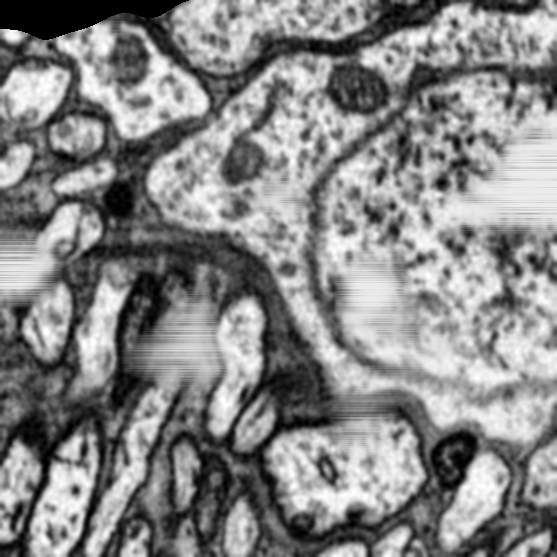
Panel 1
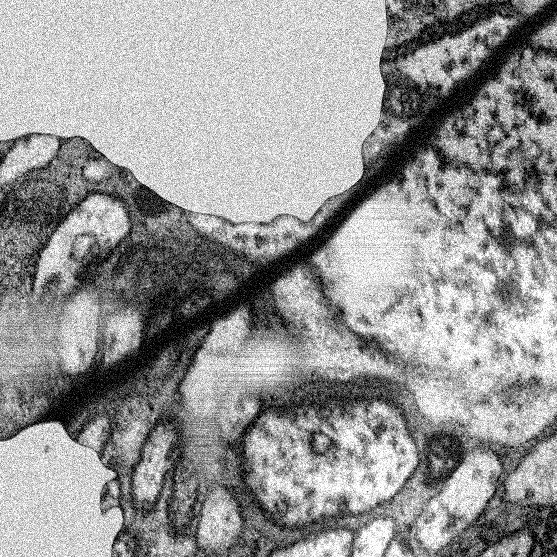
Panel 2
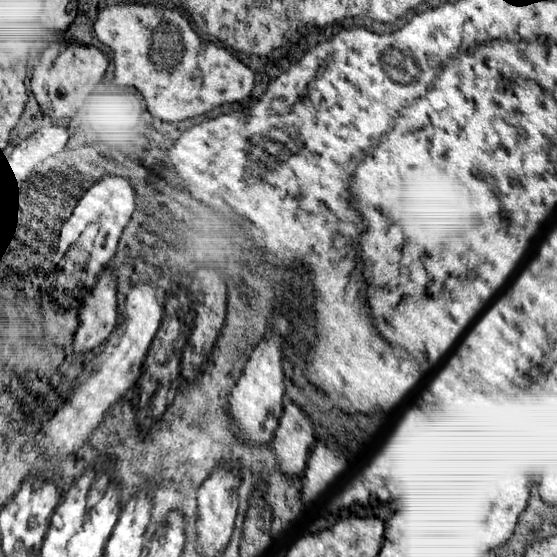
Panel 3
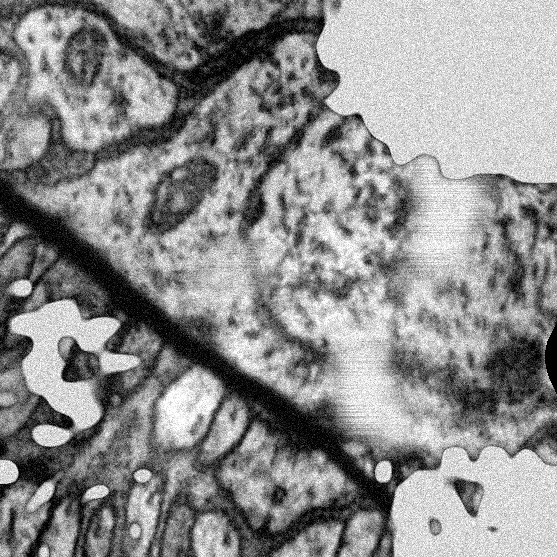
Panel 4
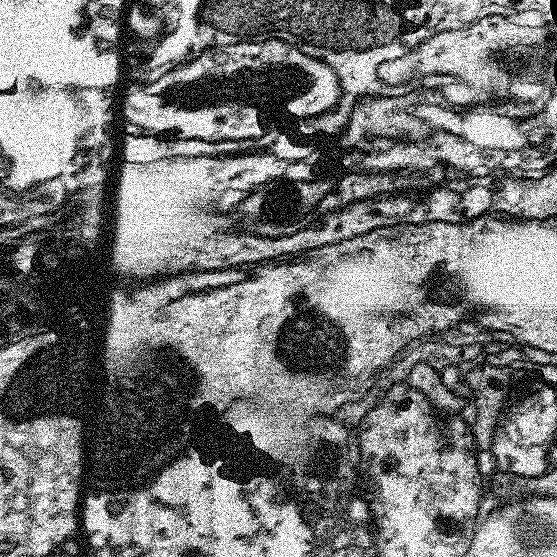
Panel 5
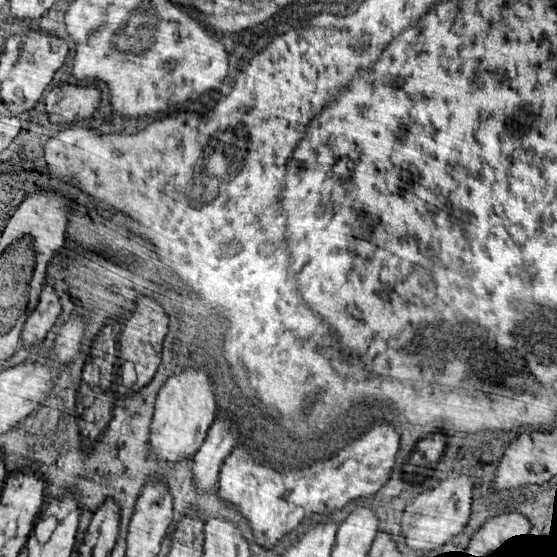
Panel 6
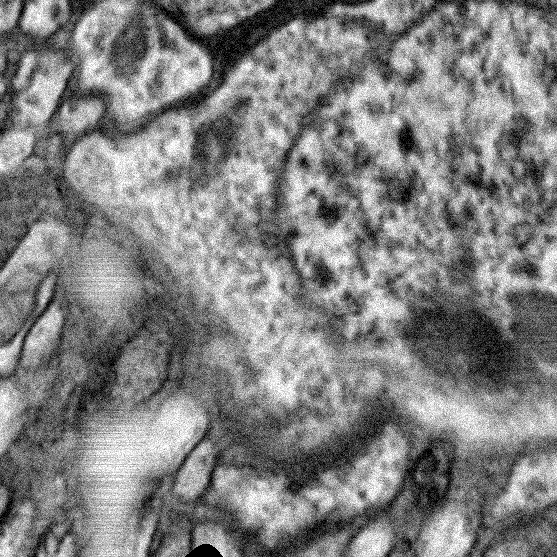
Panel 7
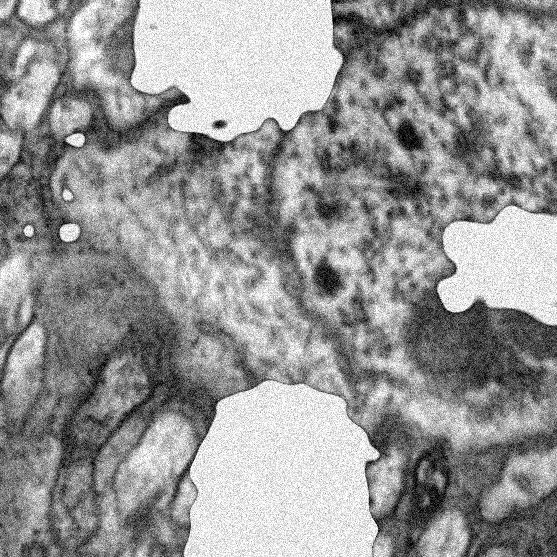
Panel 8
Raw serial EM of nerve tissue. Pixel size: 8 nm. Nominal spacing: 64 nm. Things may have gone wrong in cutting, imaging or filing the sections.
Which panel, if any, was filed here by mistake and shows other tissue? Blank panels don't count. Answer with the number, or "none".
5

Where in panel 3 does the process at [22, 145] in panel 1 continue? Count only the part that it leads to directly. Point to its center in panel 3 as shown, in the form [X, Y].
[50, 140]

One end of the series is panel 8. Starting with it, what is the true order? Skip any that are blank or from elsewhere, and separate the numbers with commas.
8, 7, 6, 4, 3, 2, 1

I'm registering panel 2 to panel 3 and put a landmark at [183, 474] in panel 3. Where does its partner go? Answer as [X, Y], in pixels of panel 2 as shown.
[115, 451]

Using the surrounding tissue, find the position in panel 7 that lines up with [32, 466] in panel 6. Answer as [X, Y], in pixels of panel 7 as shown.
[39, 476]

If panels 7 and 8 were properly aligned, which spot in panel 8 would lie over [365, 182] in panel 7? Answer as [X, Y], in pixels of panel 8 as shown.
[366, 179]

